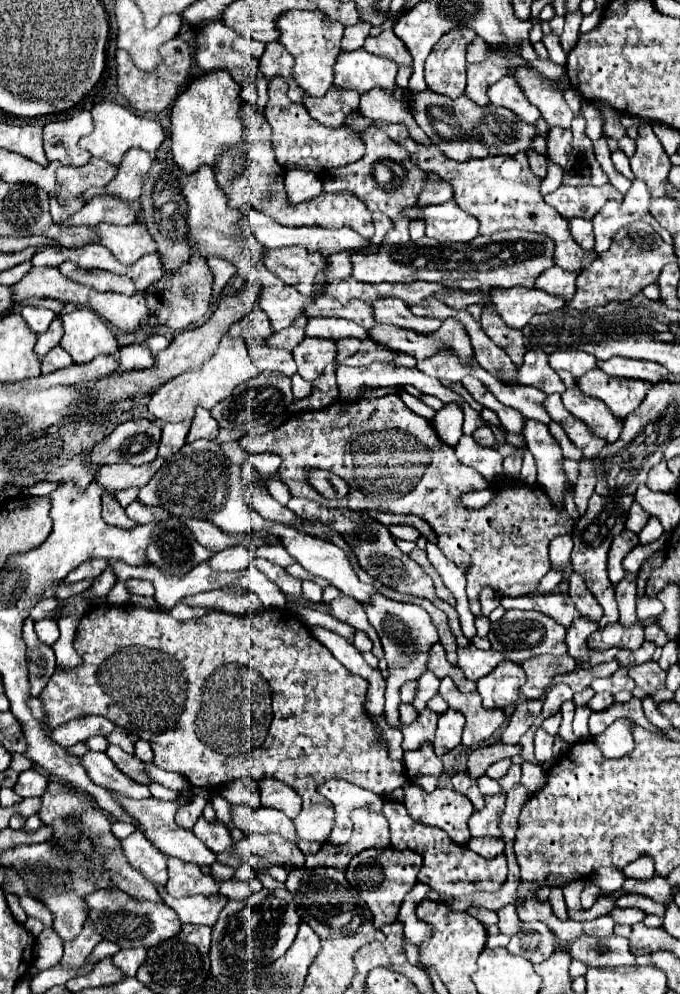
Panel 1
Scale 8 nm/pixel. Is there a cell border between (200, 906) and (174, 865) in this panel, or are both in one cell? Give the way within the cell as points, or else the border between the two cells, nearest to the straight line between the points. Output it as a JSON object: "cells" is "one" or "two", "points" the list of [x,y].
{"cells":"two","points":[[164,885],[167,892],[175,898],[184,898],[192,895],[214,898],[220,895]]}

